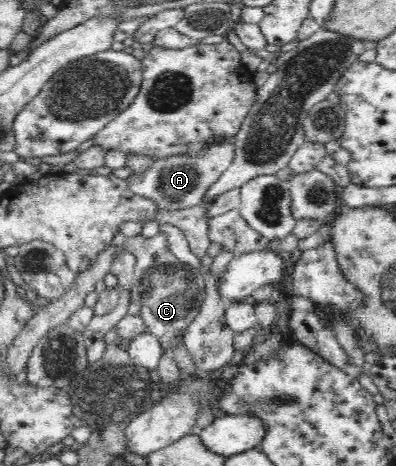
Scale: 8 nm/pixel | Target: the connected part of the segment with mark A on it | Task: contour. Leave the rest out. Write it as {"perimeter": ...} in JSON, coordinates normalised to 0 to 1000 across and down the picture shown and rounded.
{"perimeter":[[[598,290],[566,298],[558,307],[533,309],[497,333],[437,333],[422,339],[386,341],[381,356],[346,373],[333,369],[321,393],[338,416],[376,423],[412,451],[467,451],[510,438],[525,408],[553,388],[553,380],[583,356],[593,330]]]}

